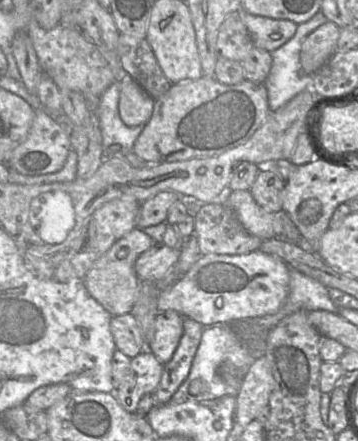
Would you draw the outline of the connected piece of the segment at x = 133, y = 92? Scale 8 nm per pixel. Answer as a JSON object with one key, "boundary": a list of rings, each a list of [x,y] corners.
{"boundary":[[[119,76],[121,91],[119,96],[119,115],[128,127],[145,125],[152,116],[155,99],[150,96],[131,76]]]}

